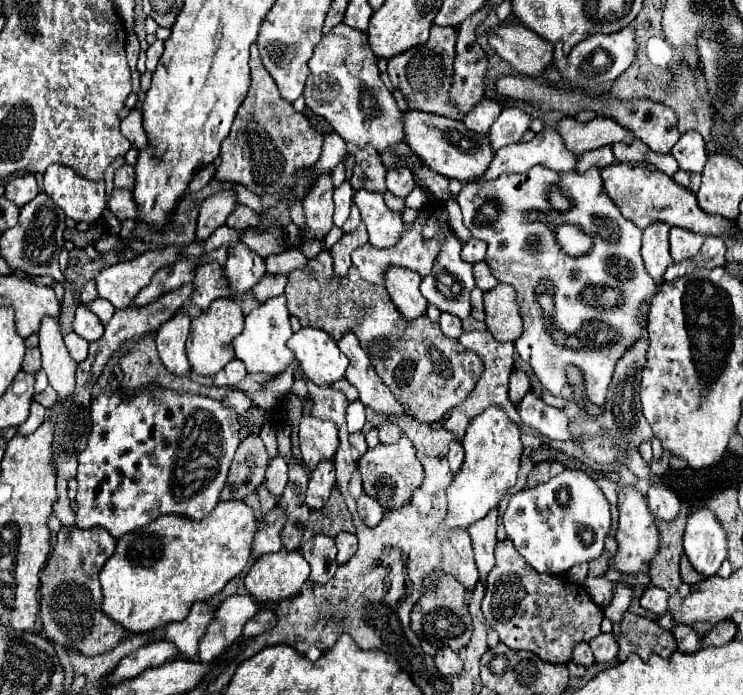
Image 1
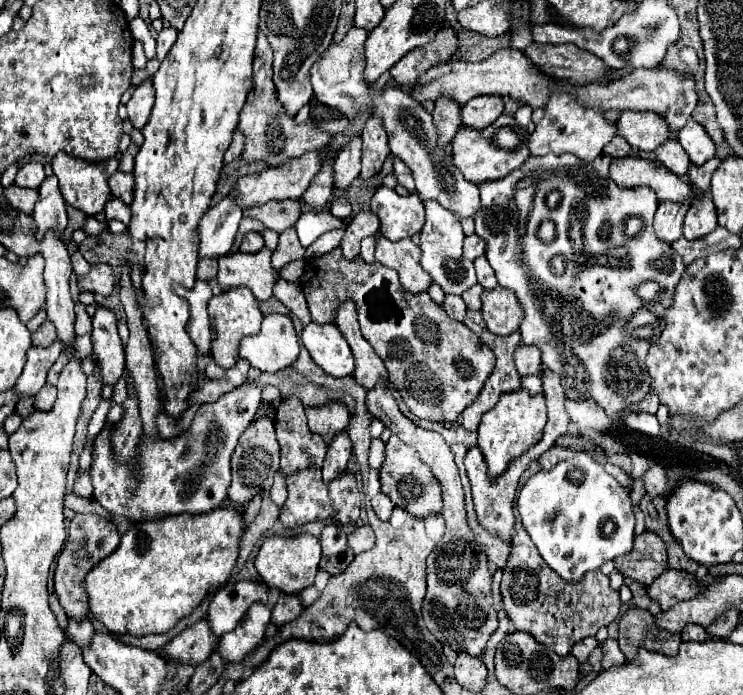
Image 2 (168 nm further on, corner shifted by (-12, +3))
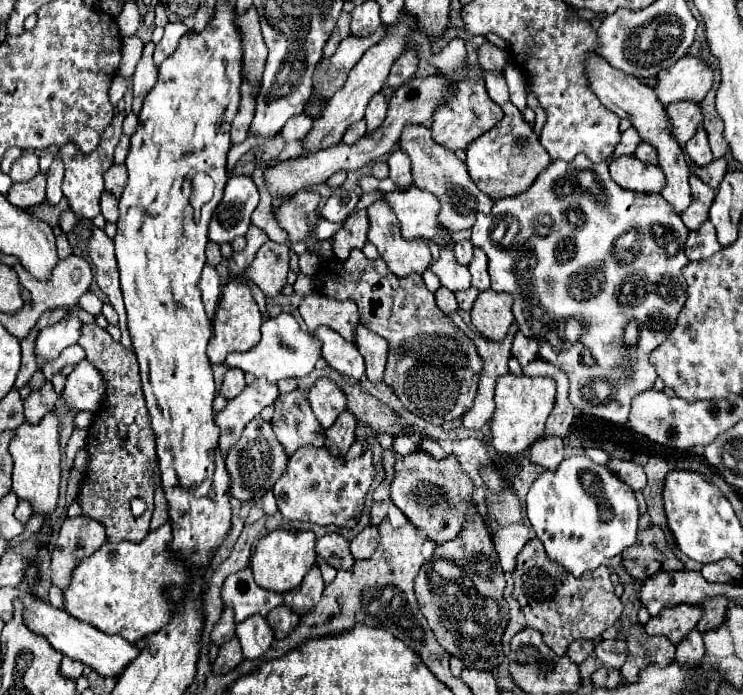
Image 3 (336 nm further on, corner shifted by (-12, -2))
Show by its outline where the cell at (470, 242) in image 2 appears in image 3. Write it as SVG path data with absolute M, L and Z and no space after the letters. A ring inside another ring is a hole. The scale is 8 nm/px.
M470 239L456 243L456 249L454 249L454 251L456 251L458 261L460 261L460 263L464 263L464 265L468 265L468 263L472 261L472 257L474 257L474 245L472 245L472 241L470 241Z

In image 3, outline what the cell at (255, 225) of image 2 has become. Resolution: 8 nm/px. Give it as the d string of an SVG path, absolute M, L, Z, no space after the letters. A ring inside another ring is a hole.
M208 241L208 247L206 247L206 265L216 267L220 261L222 261L220 247L218 245L212 245L212 241Z

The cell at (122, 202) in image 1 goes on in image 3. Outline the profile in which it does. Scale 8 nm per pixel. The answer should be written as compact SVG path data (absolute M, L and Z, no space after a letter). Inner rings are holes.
M112 165L106 175L104 175L104 183L106 183L106 193L114 195L116 199L120 199L122 191L124 191L124 185L126 185L126 179L128 179L128 173L126 173L126 167L124 165Z

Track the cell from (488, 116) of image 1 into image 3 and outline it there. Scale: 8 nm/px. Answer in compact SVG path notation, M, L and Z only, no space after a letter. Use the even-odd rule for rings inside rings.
M468 67L464 71L464 77L456 83L456 95L444 103L432 117L432 139L440 143L446 149L466 149L470 141L492 129L502 119L502 109L490 99L484 81L480 79L480 69Z

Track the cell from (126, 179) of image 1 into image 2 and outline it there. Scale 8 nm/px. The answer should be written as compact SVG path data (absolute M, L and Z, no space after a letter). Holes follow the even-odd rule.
M130 144L128 150L120 154L120 172L132 172L136 152L138 152L138 146L136 144Z

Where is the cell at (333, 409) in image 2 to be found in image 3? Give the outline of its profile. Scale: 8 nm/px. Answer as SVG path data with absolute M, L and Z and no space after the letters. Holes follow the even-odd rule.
M318 379L314 383L314 387L308 393L308 403L314 411L314 417L324 429L328 429L346 409L344 393L330 379Z

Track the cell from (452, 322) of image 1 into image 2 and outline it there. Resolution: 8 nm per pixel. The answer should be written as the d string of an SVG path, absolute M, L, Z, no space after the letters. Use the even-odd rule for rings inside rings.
M444 296L442 308L446 310L446 314L458 322L462 322L466 318L466 304L460 296Z

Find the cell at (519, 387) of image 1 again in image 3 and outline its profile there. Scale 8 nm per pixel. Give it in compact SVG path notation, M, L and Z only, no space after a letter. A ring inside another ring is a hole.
M518 331L512 345L512 357L516 357L522 367L530 365L532 361L538 359L538 343Z

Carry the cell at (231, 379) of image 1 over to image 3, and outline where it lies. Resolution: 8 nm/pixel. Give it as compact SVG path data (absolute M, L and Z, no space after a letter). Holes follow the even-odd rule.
M230 367L226 371L226 375L224 375L224 381L222 381L222 387L220 387L218 395L226 397L226 399L232 399L232 397L240 395L244 387L246 387L246 383L244 383L244 371L240 371L236 367Z

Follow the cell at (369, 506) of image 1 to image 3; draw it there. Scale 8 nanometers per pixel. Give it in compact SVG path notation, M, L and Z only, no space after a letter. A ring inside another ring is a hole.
M374 501L374 503L372 503L372 513L370 513L372 525L382 523L382 519L386 517L386 511L388 511L388 503L386 503L386 501Z

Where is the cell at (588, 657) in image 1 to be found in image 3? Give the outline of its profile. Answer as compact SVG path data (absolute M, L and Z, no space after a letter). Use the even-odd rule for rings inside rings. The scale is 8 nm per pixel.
M578 639L578 641L574 641L574 643L568 647L568 657L570 657L576 665L580 665L580 663L586 661L588 657L592 657L592 653L594 653L594 643L588 641L588 639Z

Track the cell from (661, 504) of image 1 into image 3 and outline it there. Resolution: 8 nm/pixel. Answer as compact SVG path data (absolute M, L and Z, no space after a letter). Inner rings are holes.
M610 459L608 469L620 477L626 485L630 485L634 491L642 491L648 483L648 477L642 467L638 467L634 461L620 461L620 459Z

